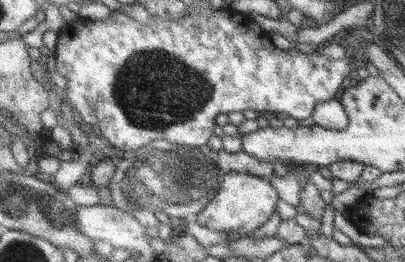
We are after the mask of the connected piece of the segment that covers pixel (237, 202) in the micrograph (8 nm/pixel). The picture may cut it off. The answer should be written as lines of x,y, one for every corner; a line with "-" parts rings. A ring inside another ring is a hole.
229,173
217,182
215,195
195,216
197,224
211,231
224,234
237,232
239,236
247,236
265,223
275,211
276,196
268,179
261,179
248,174

